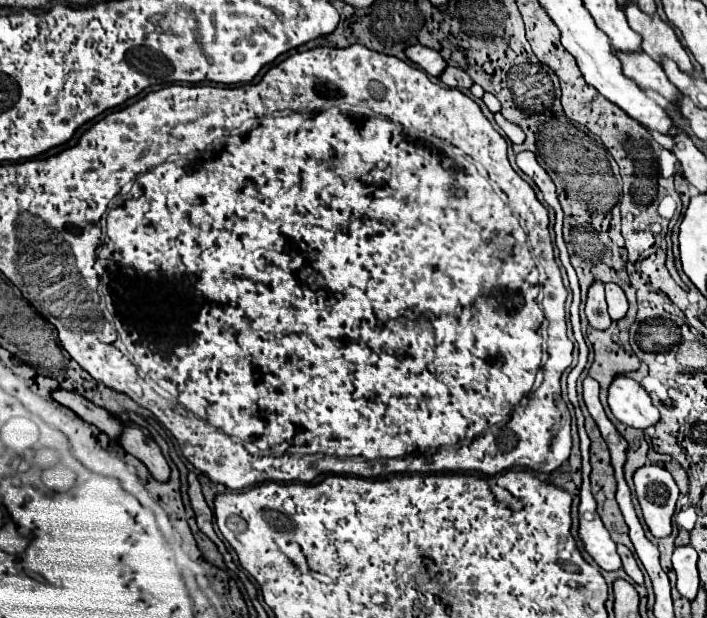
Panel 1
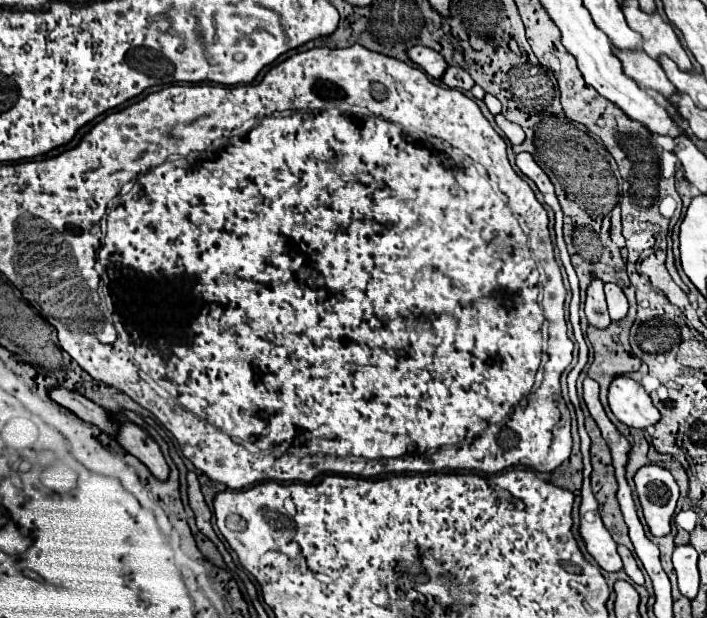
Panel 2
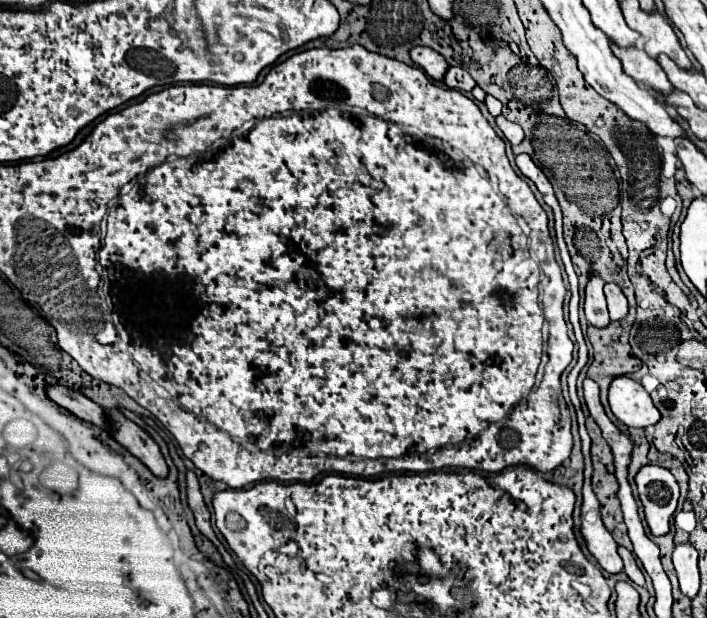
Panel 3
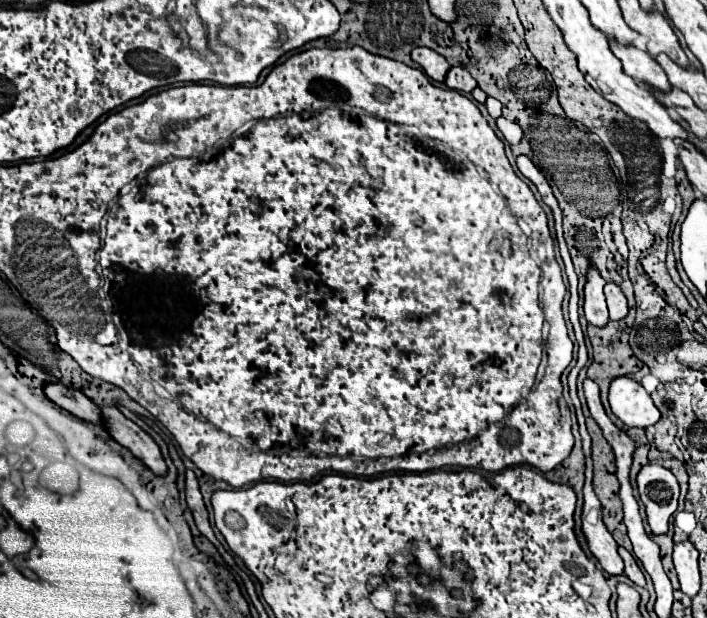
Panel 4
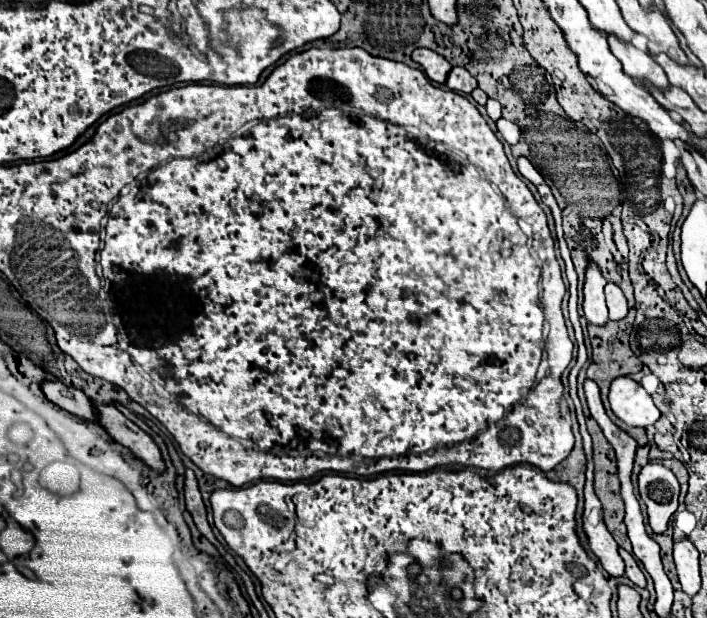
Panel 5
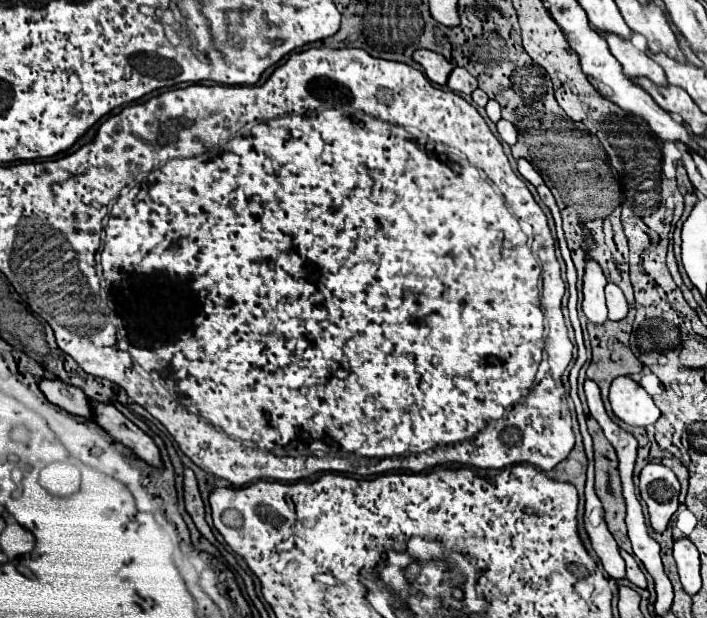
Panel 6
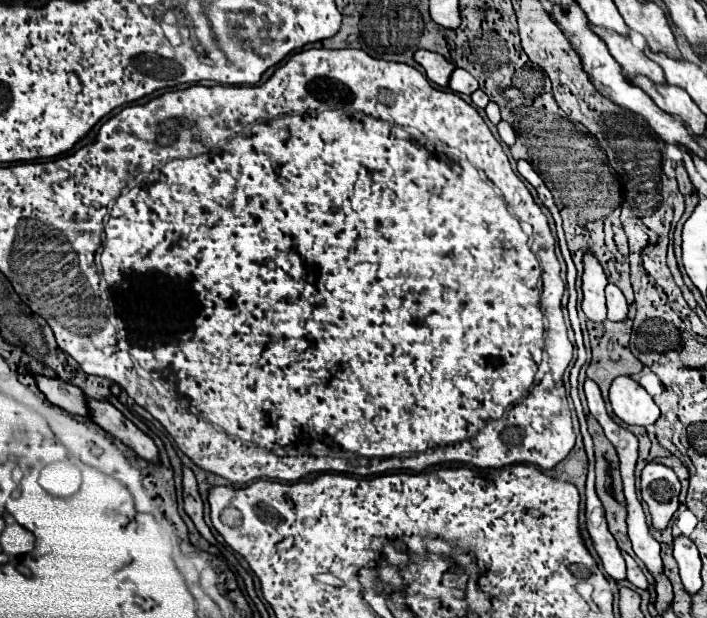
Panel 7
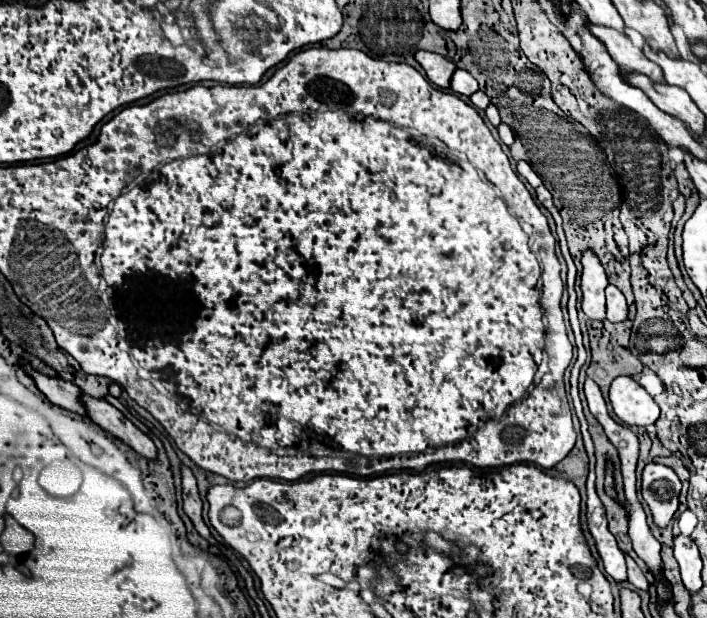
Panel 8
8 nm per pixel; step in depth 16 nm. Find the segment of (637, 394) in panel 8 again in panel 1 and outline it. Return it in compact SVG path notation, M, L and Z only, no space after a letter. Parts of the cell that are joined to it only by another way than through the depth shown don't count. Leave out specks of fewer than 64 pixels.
M618 376L608 390L608 406L616 420L632 428L648 428L660 420L648 392L632 378Z

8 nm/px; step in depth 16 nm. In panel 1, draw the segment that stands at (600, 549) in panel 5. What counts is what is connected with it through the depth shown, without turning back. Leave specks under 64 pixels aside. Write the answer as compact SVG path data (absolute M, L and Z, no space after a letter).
M582 496L582 504L580 504L580 528L578 528L578 536L586 548L586 552L594 558L594 562L602 568L602 570L618 570L620 564L620 556L616 552L616 544L610 538L608 530L604 528L600 516L596 514L596 510L590 508L590 502L584 502Z

